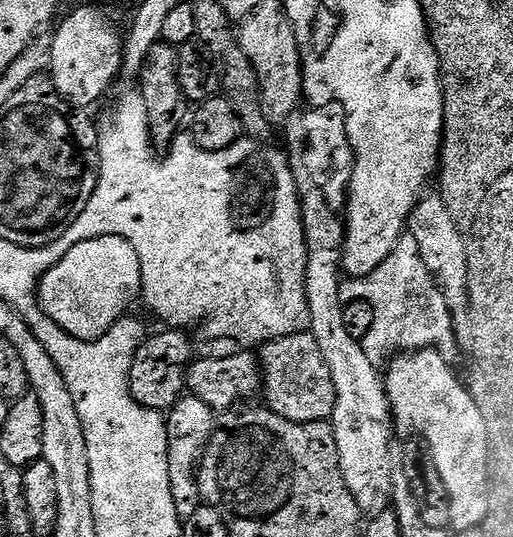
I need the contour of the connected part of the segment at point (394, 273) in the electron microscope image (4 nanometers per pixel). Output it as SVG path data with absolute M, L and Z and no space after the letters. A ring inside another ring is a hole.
M402 235L399 243L383 259L374 273L352 282L353 289L362 301L369 301L375 309L381 309L381 325L389 329L389 349L397 354L417 349L436 349L449 359L455 358L453 344L457 337L451 311L440 287L428 270L420 254L419 245L410 235Z

